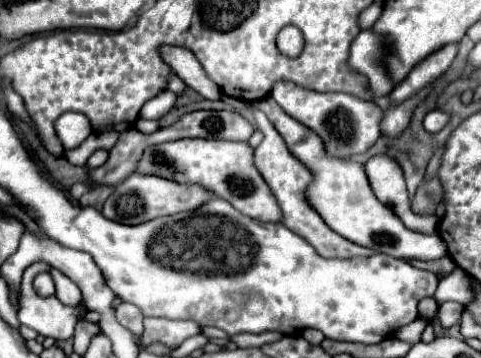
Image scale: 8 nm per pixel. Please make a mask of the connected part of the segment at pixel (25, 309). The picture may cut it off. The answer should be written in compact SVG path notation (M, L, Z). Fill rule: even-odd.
M37 261L23 273L23 301L19 307L19 323L35 329L43 337L65 341L73 337L75 323L81 317L81 309L63 305L57 297L39 297L33 289L33 279L41 272L47 272L51 265Z

